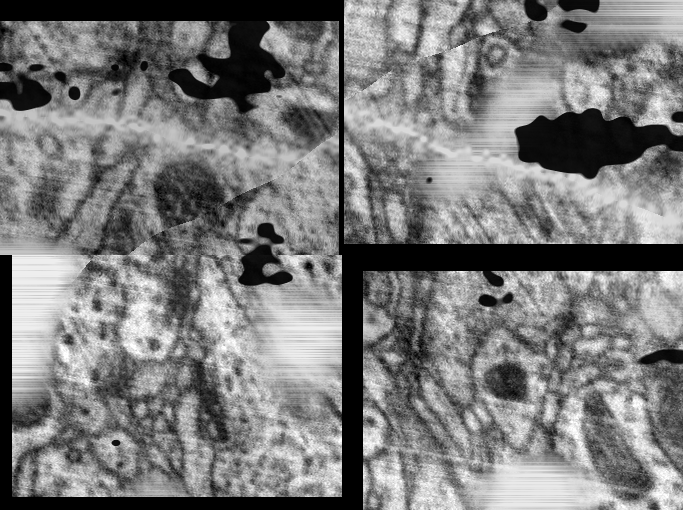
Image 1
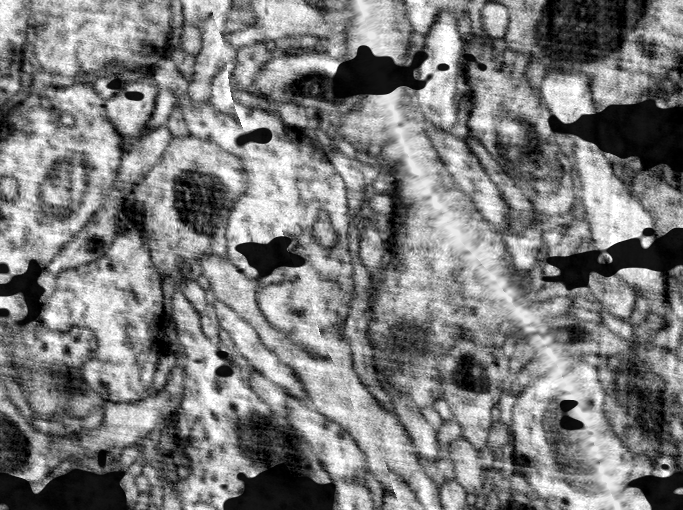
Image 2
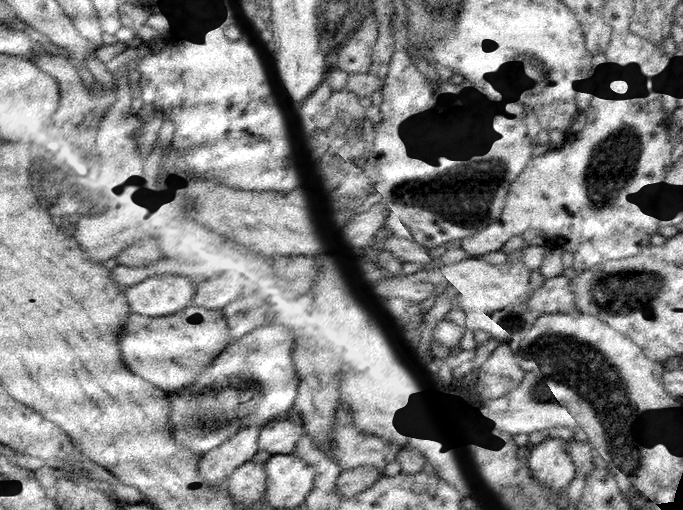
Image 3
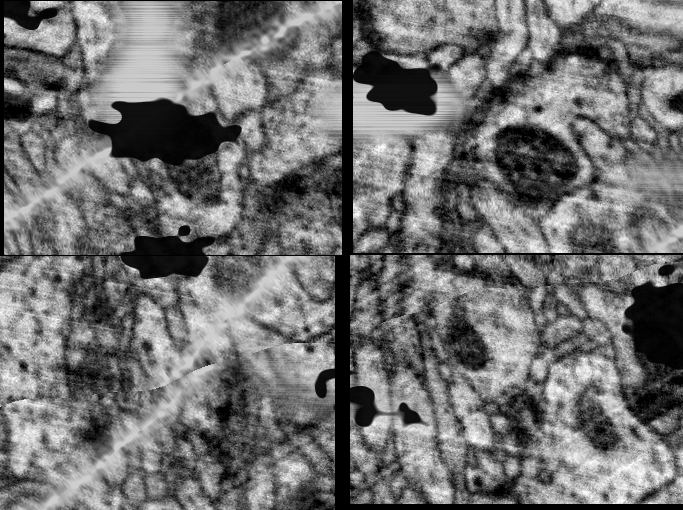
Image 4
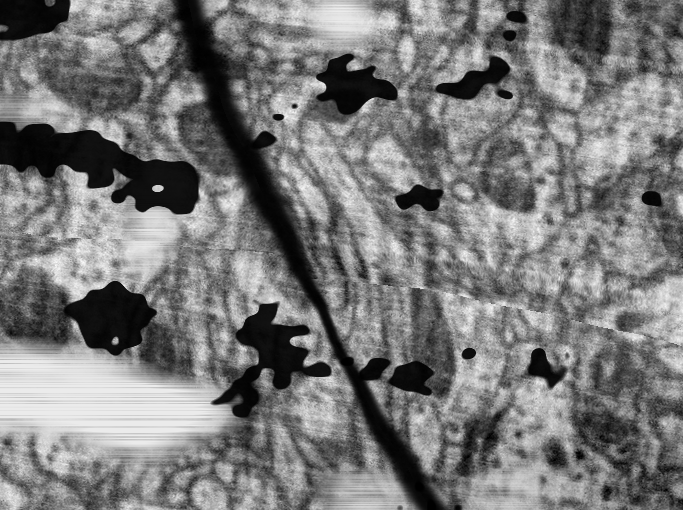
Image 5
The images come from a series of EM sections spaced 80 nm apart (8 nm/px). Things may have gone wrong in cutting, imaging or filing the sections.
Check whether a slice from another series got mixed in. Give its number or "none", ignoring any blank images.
3

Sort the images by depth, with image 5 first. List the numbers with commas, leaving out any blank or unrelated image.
5, 4, 1, 2

